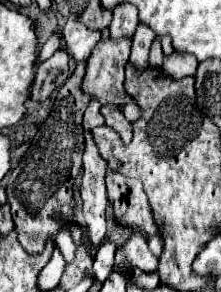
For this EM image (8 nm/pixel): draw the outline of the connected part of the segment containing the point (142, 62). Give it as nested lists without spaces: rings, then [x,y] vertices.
[[[139,24],[135,36],[133,36],[133,46],[131,46],[131,58],[129,64],[143,70],[149,68],[149,48],[151,42],[155,40],[155,32],[151,32],[147,26]]]

